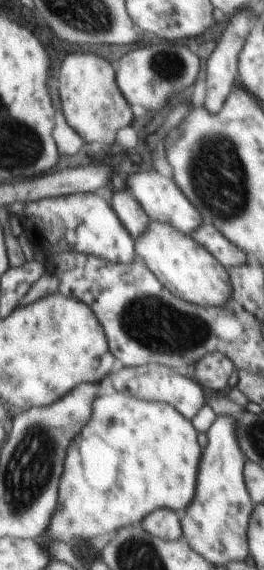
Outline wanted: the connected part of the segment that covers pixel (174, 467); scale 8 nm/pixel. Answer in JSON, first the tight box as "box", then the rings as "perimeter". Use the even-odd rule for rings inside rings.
{"box":[38,391,202,550],"perimeter":[[[120,391],[100,395],[92,405],[90,420],[67,450],[58,506],[48,529],[38,540],[42,547],[48,550],[48,541],[62,541],[72,546],[80,541],[92,541],[111,531],[136,526],[156,509],[170,509],[183,514],[196,497],[198,487],[202,449],[197,434],[193,422],[172,405],[145,401]]]}

